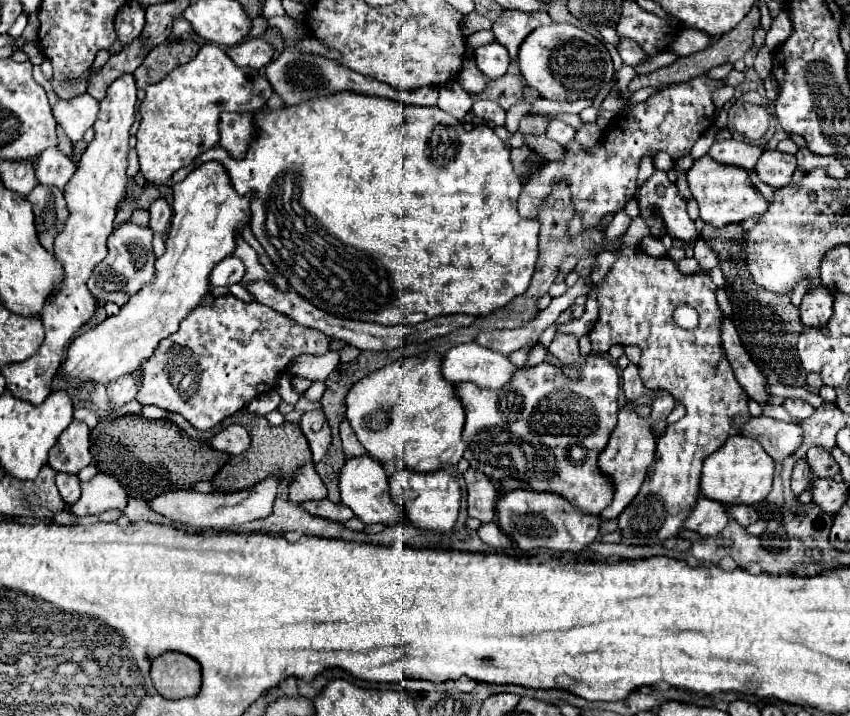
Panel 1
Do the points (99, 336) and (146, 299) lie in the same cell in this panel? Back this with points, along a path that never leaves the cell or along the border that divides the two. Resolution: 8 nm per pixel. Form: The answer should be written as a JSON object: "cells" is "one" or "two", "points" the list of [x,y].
{"cells":"one","points":[[122,319]]}

